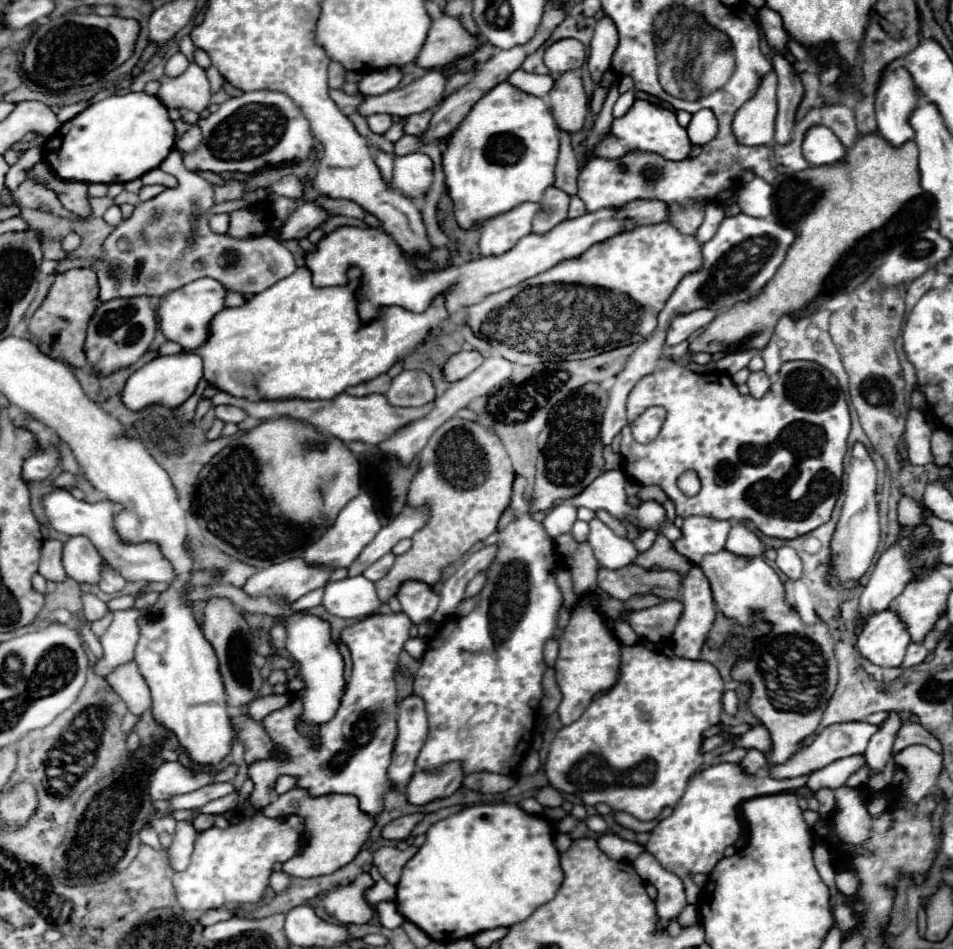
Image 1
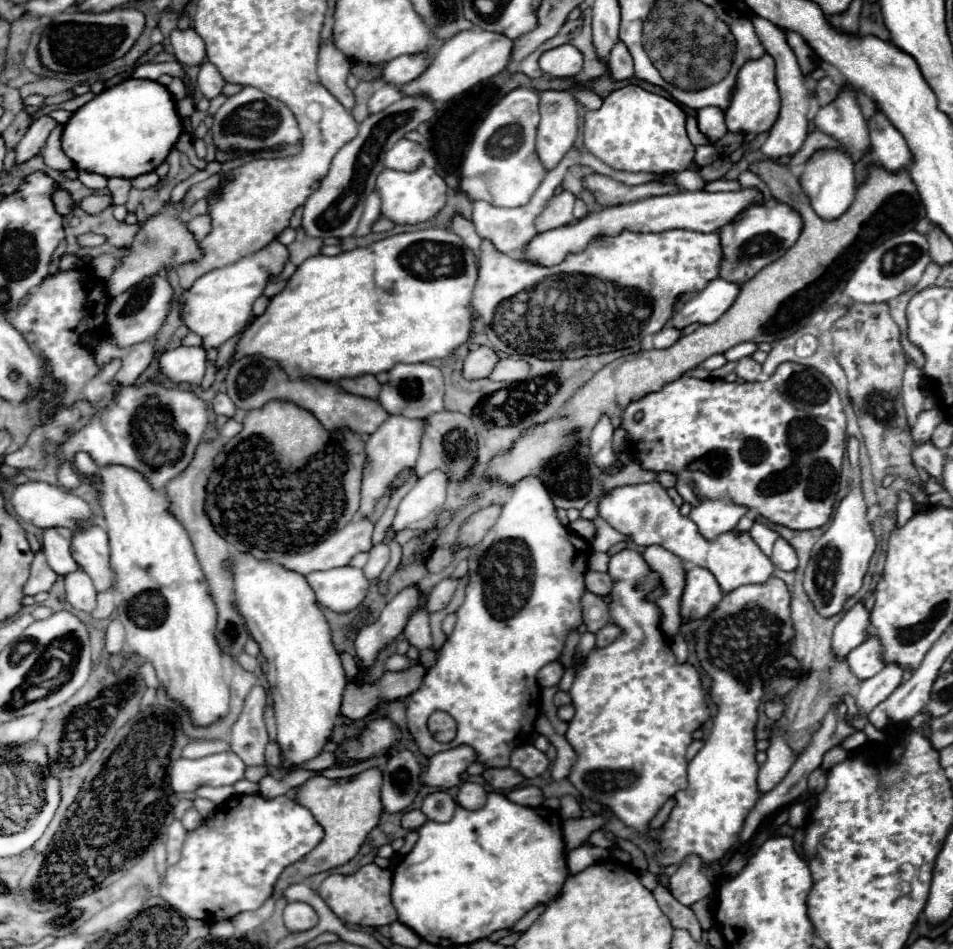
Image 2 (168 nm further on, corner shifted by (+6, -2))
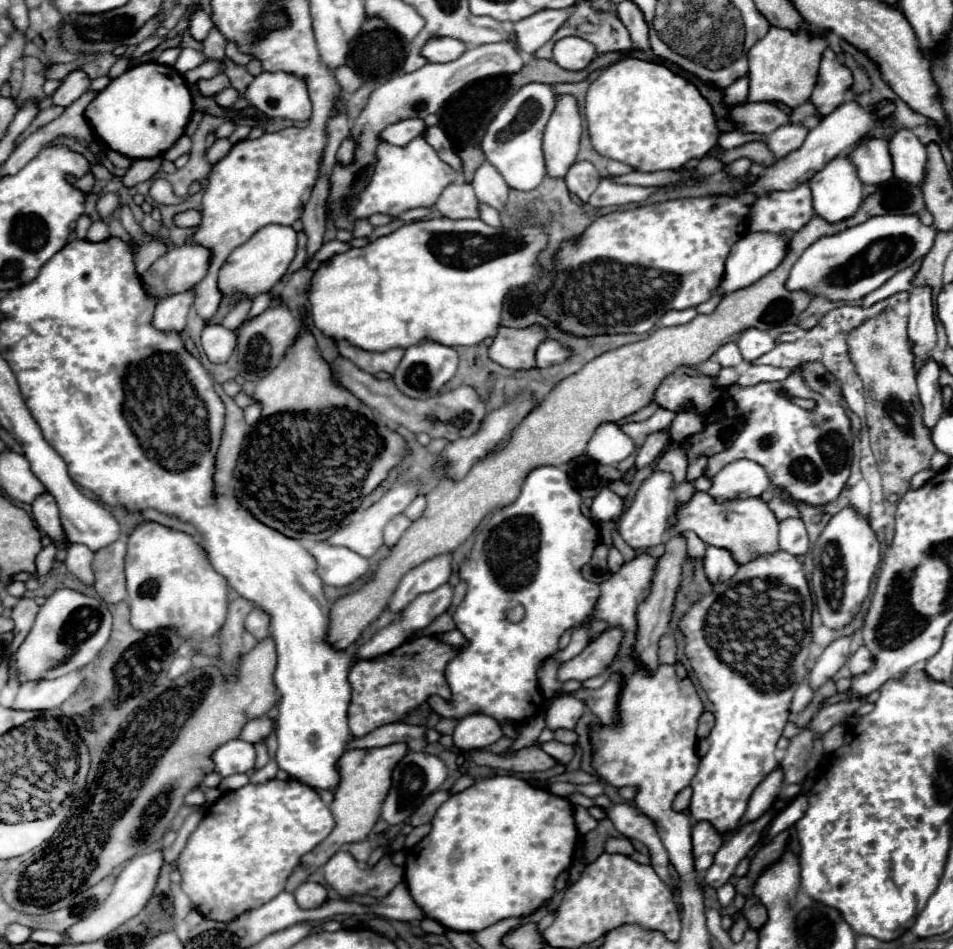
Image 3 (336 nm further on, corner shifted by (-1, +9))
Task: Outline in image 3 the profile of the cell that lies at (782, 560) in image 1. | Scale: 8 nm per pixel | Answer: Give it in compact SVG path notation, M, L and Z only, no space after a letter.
M787 519L779 523L779 547L791 555L805 555L809 551L807 531L801 519Z

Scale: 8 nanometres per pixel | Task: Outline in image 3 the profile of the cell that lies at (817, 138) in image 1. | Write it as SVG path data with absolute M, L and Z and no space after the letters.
M847 155L829 161L809 179L809 187L813 191L815 213L829 223L851 217L863 201L863 183Z

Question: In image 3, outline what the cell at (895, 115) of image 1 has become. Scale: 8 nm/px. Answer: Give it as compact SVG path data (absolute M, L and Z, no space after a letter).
M897 129L889 139L889 153L893 159L893 173L897 179L907 183L921 183L925 173L925 145L919 137L907 129Z

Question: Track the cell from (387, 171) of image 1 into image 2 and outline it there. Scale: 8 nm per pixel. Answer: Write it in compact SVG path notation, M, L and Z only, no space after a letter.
M372 192L368 196L366 204L364 204L364 214L360 218L360 224L358 224L356 232L354 232L354 236L366 236L370 232L372 224L378 220L378 216L380 216L380 198L378 198L376 192Z

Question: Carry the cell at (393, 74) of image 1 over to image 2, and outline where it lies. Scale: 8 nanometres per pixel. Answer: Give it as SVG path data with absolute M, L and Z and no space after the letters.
M418 52L416 56L398 56L396 60L388 62L384 72L382 72L382 80L390 82L390 84L408 84L412 80L416 80L426 68L428 68L430 56L424 52Z

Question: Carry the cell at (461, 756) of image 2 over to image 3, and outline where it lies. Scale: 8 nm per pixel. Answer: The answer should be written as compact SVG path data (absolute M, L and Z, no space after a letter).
M471 715L457 723L453 731L453 745L467 753L471 749L485 749L503 735L499 723L487 715Z

